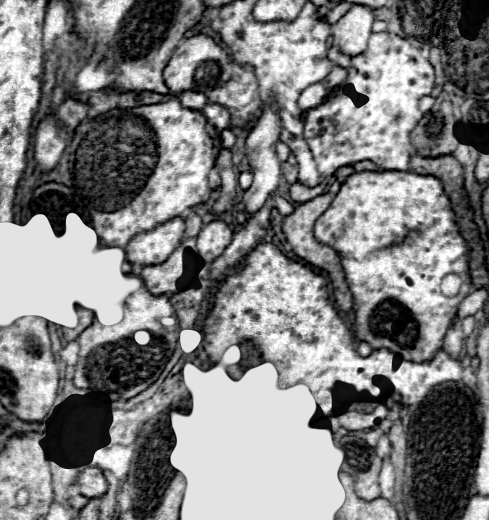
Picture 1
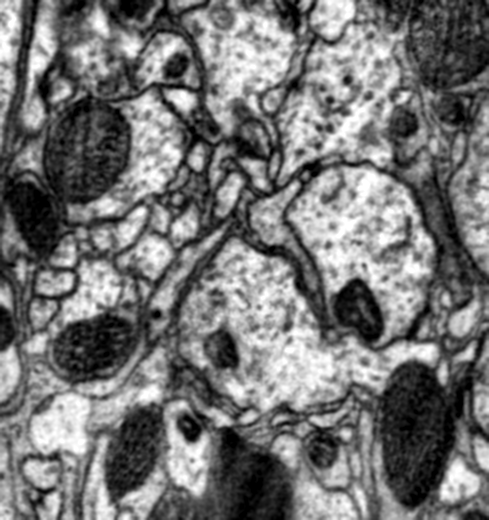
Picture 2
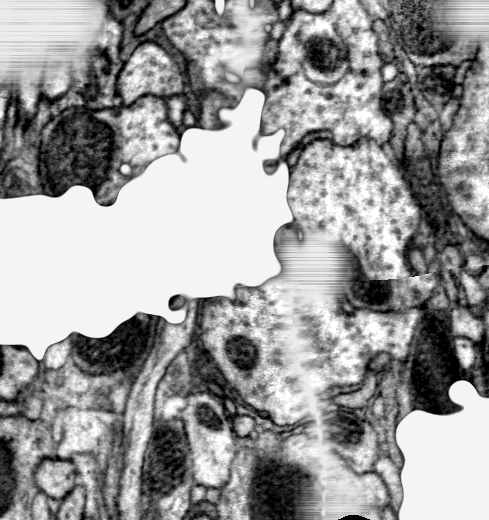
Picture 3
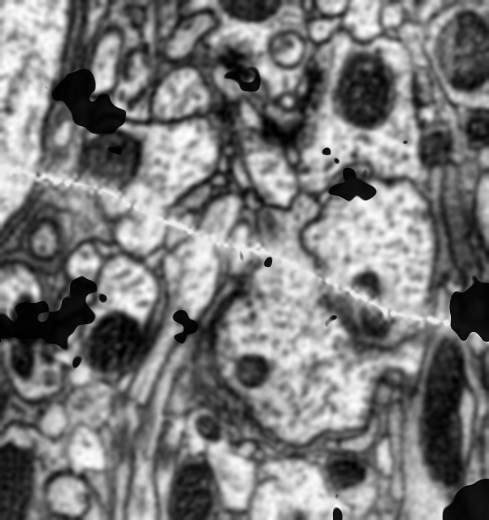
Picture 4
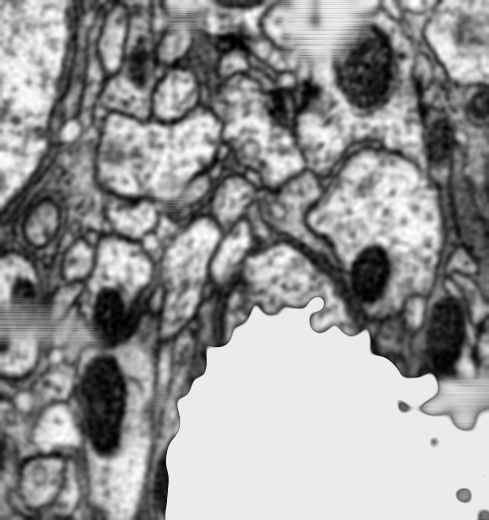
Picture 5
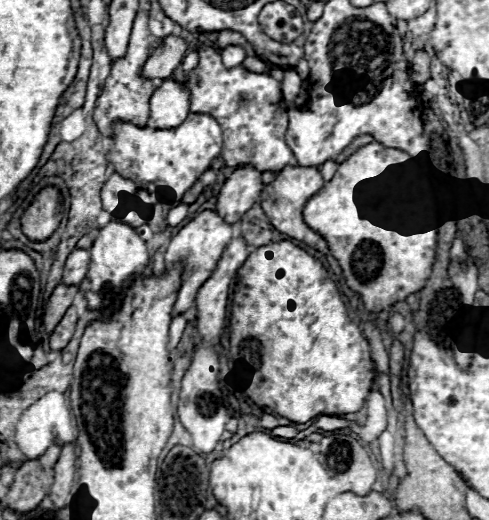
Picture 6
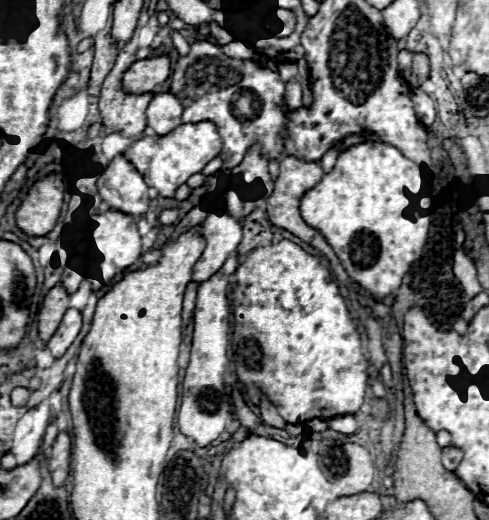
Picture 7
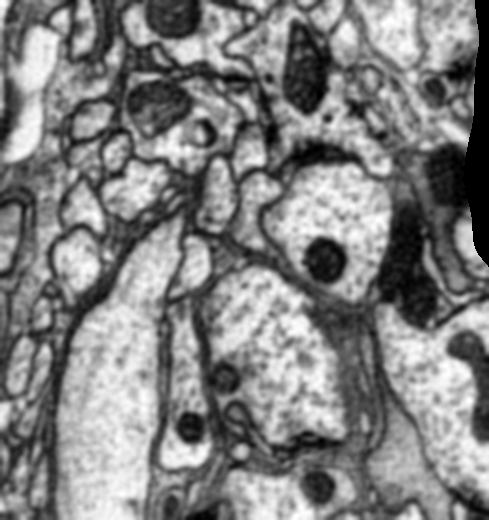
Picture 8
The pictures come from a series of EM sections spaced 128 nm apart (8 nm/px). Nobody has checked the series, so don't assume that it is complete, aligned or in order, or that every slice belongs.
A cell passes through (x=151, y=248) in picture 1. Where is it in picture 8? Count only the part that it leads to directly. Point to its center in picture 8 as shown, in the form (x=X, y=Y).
(x=82, y=209)

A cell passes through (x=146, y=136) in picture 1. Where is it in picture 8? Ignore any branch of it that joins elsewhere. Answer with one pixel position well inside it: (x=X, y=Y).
(x=136, y=190)

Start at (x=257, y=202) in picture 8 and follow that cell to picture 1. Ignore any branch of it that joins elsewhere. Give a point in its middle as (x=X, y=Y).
(x=299, y=228)

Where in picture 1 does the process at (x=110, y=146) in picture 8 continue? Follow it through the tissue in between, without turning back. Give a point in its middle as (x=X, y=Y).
(x=200, y=66)

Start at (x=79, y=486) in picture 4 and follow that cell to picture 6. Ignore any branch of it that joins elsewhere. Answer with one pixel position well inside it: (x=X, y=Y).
(x=34, y=480)

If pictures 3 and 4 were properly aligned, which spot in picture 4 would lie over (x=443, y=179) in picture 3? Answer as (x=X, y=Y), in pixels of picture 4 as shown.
(x=474, y=228)

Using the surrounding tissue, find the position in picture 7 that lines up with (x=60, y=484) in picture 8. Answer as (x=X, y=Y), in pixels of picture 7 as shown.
(x=76, y=444)

